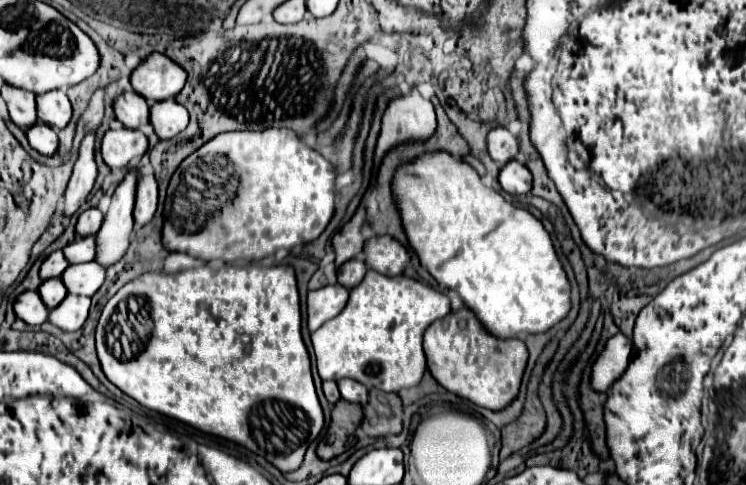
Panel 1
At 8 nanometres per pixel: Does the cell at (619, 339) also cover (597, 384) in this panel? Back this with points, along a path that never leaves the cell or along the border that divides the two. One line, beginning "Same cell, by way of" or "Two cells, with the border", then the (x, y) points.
Same cell, by way of (606, 362)

